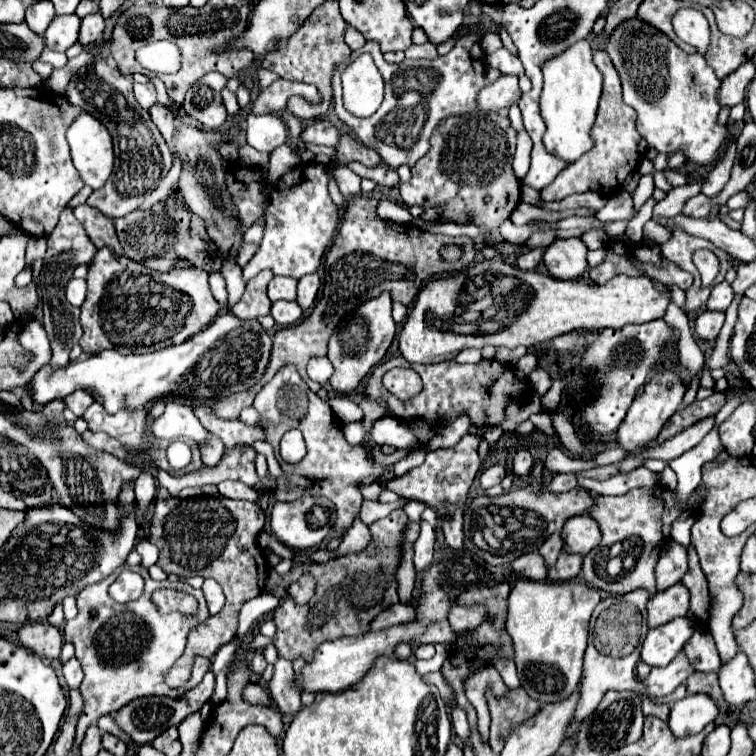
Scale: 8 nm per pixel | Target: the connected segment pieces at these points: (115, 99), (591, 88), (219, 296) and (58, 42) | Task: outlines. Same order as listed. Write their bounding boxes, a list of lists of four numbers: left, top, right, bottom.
[[66,56,172,218],[540,40,603,164],[210,272,228,308],[44,14,80,52]]

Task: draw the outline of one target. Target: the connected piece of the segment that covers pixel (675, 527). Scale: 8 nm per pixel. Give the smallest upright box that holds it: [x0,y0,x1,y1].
[672,514,696,544]

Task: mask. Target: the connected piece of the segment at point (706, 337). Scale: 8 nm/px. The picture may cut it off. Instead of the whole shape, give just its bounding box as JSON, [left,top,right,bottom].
[694,310,724,342]

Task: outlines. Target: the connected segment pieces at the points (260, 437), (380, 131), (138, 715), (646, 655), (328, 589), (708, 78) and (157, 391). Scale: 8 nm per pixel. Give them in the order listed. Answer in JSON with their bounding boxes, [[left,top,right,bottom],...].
[[194,406,264,450],[332,30,486,168],[116,672,214,744],[640,618,694,666],[274,510,408,662],[604,18,732,166],[28,312,272,414]]

